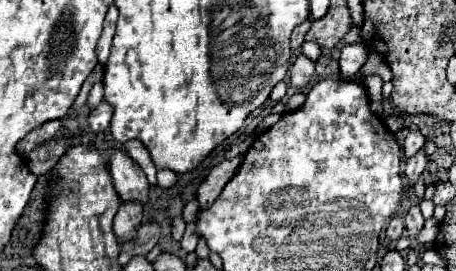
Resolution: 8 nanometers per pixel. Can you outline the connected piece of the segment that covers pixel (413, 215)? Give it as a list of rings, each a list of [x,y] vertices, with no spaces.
[[[413,206],[407,216],[405,216],[405,228],[407,228],[407,234],[409,238],[415,238],[419,234],[419,230],[423,228],[423,216],[421,216],[421,210],[419,206]]]

